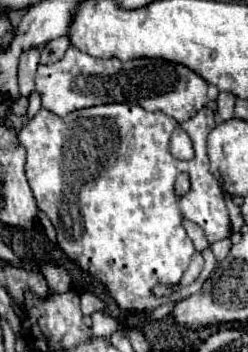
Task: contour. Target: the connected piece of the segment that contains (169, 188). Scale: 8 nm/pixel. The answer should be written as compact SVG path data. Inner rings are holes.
M110 103L78 109L66 117L58 117L48 109L40 109L18 135L28 153L26 177L30 189L36 197L38 209L44 211L52 221L60 249L68 259L102 281L120 309L154 309L164 303L164 297L152 297L150 289L156 283L176 285L182 279L192 255L196 253L192 239L186 235L182 219L196 223L208 243L226 239L232 233L224 193L220 189L220 183L208 171L206 137L216 127L214 113L204 107L192 119L180 123L180 127L190 135L194 143L196 157L192 161L178 161L168 151L170 133L176 125L178 123L172 117L160 111L150 113L140 105ZM180 173L188 173L190 177L190 191L184 193L184 197L176 195L174 191L174 183Z

